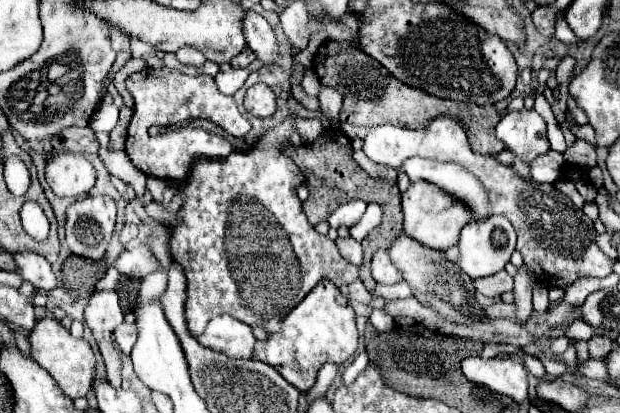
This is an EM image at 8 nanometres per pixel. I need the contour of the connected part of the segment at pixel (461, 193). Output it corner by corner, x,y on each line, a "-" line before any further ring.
409,157
401,165
401,171
409,175
411,183
415,179
425,179
449,191
457,199
465,201
467,207
473,211
475,219
485,219
491,215
487,193
483,185
477,183
477,177
467,173
457,163
443,163
443,161
433,161
425,157

